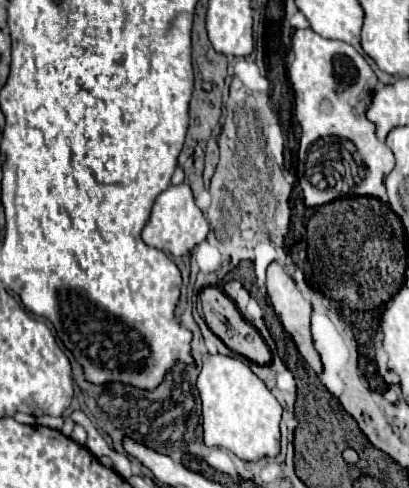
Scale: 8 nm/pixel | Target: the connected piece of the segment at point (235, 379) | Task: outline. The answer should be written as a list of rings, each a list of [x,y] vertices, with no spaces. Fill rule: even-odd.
[[[205,353],[197,377],[197,391],[201,397],[205,445],[225,447],[243,461],[255,461],[279,453],[279,421],[283,409],[245,361],[219,353]]]

